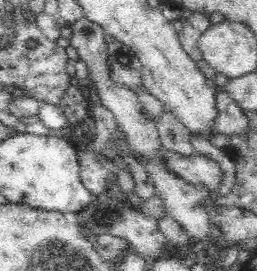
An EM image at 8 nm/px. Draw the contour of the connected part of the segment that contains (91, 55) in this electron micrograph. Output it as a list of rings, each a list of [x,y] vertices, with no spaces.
[[[84,16],[73,22],[70,27],[72,29],[70,44],[77,49],[79,59],[87,65],[87,80],[91,79],[91,82],[95,85],[101,104],[115,115],[118,127],[125,135],[125,142],[130,153],[143,164],[147,174],[149,174],[149,178],[153,180],[154,193],[157,193],[159,199],[163,201],[165,214],[175,219],[183,227],[189,238],[190,245],[203,240],[211,232],[212,228],[209,213],[204,204],[202,204],[202,200],[209,197],[209,190],[187,182],[182,176],[175,174],[166,166],[165,157],[162,155],[162,150],[165,148],[160,141],[157,125],[144,110],[136,90],[131,90],[128,86],[113,80],[111,65],[109,65],[108,44],[105,43],[107,34],[103,27]]]

